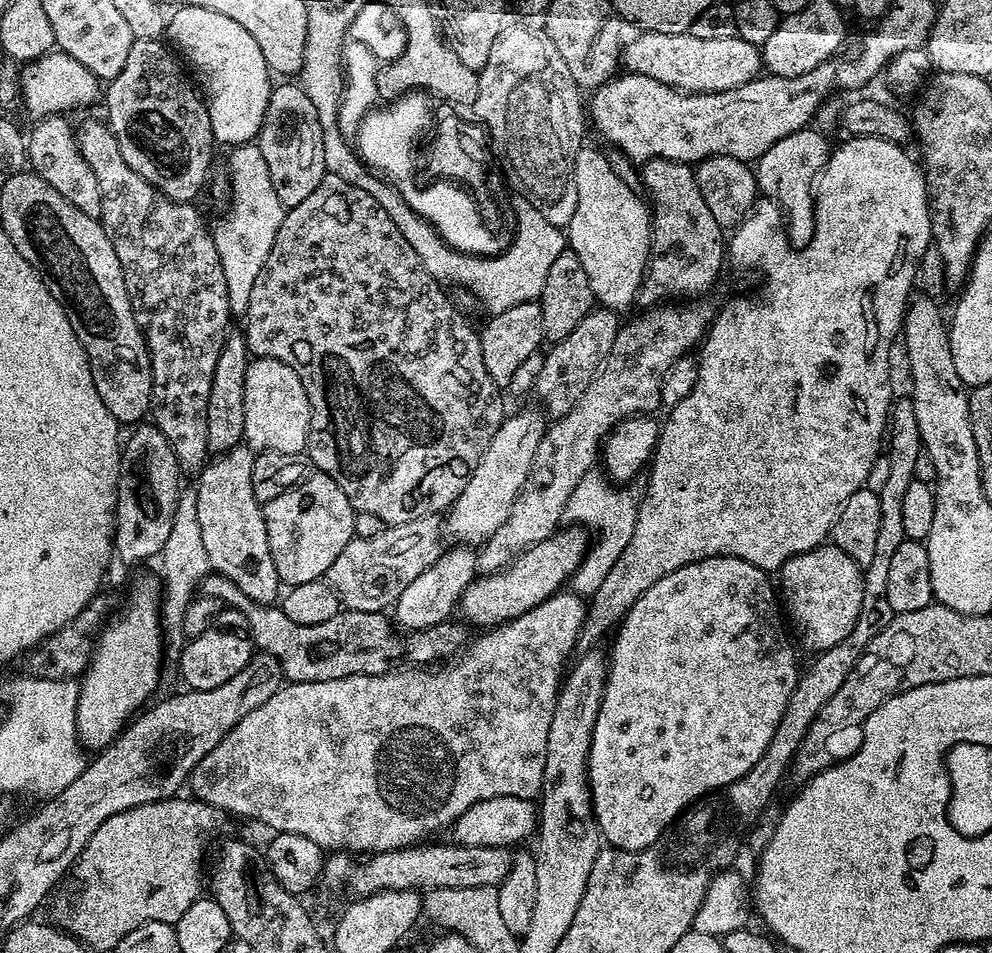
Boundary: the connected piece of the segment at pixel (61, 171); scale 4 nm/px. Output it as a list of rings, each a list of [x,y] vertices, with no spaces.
[[[53,114],[37,119],[36,124],[26,136],[28,145],[27,167],[49,184],[70,206],[78,206],[82,214],[99,217],[102,206],[102,194],[98,190],[98,178],[94,178],[94,170],[76,145],[73,125],[68,125],[69,117],[64,114]]]

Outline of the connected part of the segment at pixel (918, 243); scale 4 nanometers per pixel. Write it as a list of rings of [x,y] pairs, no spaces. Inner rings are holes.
[[[857,136],[855,138],[845,139],[846,142],[840,149],[833,151],[829,155],[828,163],[825,164],[823,172],[818,177],[818,187],[814,192],[814,203],[816,205],[816,229],[812,235],[812,241],[805,244],[802,248],[793,248],[788,242],[788,234],[784,226],[784,218],[780,214],[778,205],[772,203],[767,198],[757,199],[755,207],[748,215],[735,226],[731,233],[730,239],[726,244],[726,256],[736,268],[749,268],[752,272],[757,272],[758,275],[764,276],[764,281],[761,282],[760,288],[756,288],[753,292],[748,292],[745,296],[736,296],[720,313],[717,314],[716,320],[711,321],[710,327],[707,329],[706,335],[702,341],[700,352],[700,365],[696,368],[696,381],[692,384],[692,389],[677,402],[672,408],[672,413],[668,416],[668,421],[663,421],[660,424],[660,436],[656,439],[656,446],[652,453],[650,467],[648,472],[648,489],[644,492],[644,500],[639,501],[636,510],[636,521],[634,522],[634,532],[630,534],[630,542],[626,546],[626,550],[622,550],[622,554],[618,558],[618,562],[614,562],[614,566],[610,566],[610,574],[606,574],[606,579],[602,581],[602,586],[598,586],[598,590],[592,593],[590,603],[587,605],[584,613],[584,625],[580,631],[580,637],[576,640],[577,649],[588,650],[603,638],[607,632],[608,627],[619,625],[620,621],[624,619],[625,614],[634,606],[634,602],[638,602],[638,598],[642,598],[642,594],[646,594],[646,590],[650,590],[650,586],[654,586],[654,582],[658,582],[658,578],[666,578],[666,574],[674,574],[674,570],[678,570],[687,564],[693,564],[699,560],[705,560],[711,556],[737,556],[746,562],[750,562],[754,566],[758,566],[763,572],[769,574],[775,573],[781,565],[783,565],[791,556],[797,556],[803,552],[810,551],[811,548],[818,548],[821,544],[829,539],[832,523],[836,521],[836,515],[840,513],[840,508],[846,502],[846,498],[850,498],[850,494],[854,494],[854,490],[865,487],[869,483],[868,475],[872,472],[872,463],[876,460],[876,455],[880,452],[880,439],[885,439],[886,425],[890,420],[890,405],[893,403],[894,395],[887,388],[888,384],[888,347],[892,343],[897,343],[898,337],[902,332],[902,325],[904,323],[904,313],[910,303],[910,293],[913,291],[912,279],[916,276],[916,263],[923,258],[927,252],[930,252],[930,245],[932,244],[932,211],[928,208],[928,187],[924,181],[924,169],[919,163],[916,164],[910,157],[904,153],[905,149],[894,141],[886,141],[882,138]]]

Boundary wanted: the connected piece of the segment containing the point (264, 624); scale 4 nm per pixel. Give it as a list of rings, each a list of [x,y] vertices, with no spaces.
[[[208,574],[200,581],[198,588],[207,599],[213,602],[225,600],[245,616],[243,619],[250,629],[253,645],[260,652],[273,656],[280,663],[283,679],[293,684],[330,682],[334,678],[347,676],[380,676],[393,666],[400,666],[405,662],[412,666],[430,666],[453,657],[470,640],[470,628],[464,622],[435,624],[433,628],[413,632],[407,637],[409,640],[403,640],[396,636],[397,629],[389,617],[389,621],[387,620],[384,612],[366,610],[341,610],[334,614],[334,618],[326,618],[326,622],[302,626],[298,622],[290,622],[290,618],[286,618],[286,614],[278,606],[255,604],[225,576]]]

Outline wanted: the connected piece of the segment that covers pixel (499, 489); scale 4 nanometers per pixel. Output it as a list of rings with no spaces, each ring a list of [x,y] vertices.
[[[516,412],[500,423],[500,428],[484,447],[482,458],[473,470],[471,478],[466,482],[462,494],[452,503],[446,516],[446,532],[453,536],[453,541],[464,546],[480,546],[491,538],[494,530],[502,526],[506,514],[526,474],[532,465],[534,450],[538,450],[538,442],[542,442],[546,420],[536,412]]]

